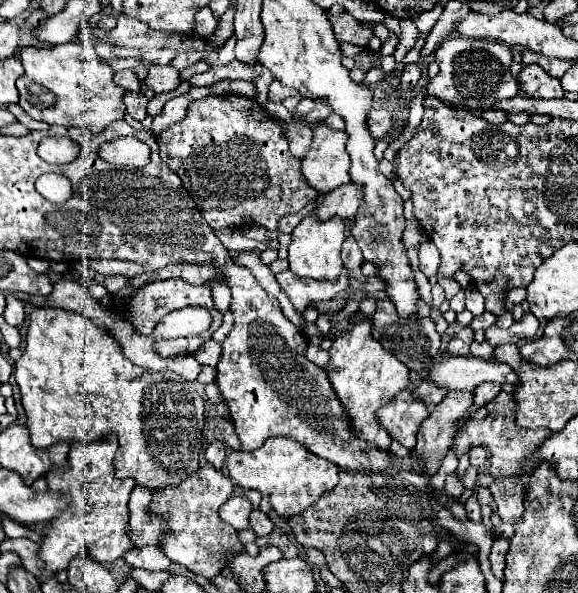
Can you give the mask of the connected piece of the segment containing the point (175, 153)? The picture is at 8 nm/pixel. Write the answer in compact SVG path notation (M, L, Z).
M236 94L206 96L202 100L192 100L188 114L182 122L166 128L158 134L158 146L162 160L180 176L184 188L194 198L200 214L206 218L210 228L230 228L244 224L260 224L268 230L278 230L278 220L286 214L300 212L306 204L318 198L318 190L308 186L300 172L300 158L290 154L288 136L284 124L268 116L268 112L250 98Z

